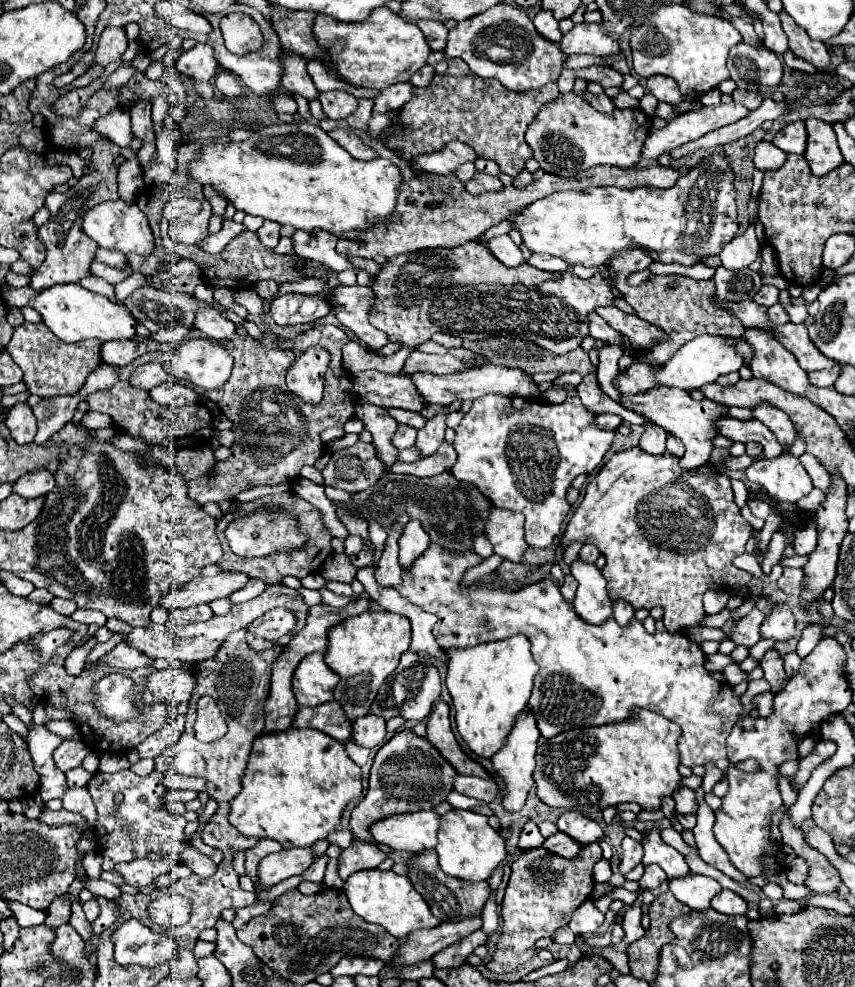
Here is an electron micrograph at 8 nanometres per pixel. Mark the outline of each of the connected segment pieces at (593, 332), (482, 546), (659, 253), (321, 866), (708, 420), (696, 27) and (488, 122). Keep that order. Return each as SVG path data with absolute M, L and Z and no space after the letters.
M590 312L590 314L588 314L588 320L590 320L590 336L592 336L592 338L602 340L602 342L606 342L606 344L622 344L620 332L612 330L596 312Z
M480 534L480 536L474 538L474 552L476 552L478 556L482 556L482 558L488 558L488 556L494 554L494 552L492 552L492 546L488 544L488 538L486 538L484 534Z
M714 154L708 160L692 166L686 176L682 176L672 188L650 188L640 186L634 190L624 188L586 188L586 190L568 190L560 194L552 194L548 198L536 200L522 208L520 214L508 218L512 230L522 234L522 244L530 252L546 252L564 260L570 266L600 266L610 260L614 252L628 248L646 248L650 256L658 262L670 264L678 262L682 266L698 264L702 256L720 252L720 244L732 240L738 232L736 222L736 190L734 190L734 172L730 160L722 154Z
M324 854L322 858L318 858L304 874L302 874L302 880L308 880L308 882L322 882L324 878L324 870L326 870L326 862L328 862L328 856Z
M660 386L660 388L650 388L646 392L640 394L620 394L620 404L626 410L632 410L648 420L652 420L654 424L662 426L666 432L674 434L676 438L680 438L686 446L686 454L680 458L680 466L684 470L698 470L700 466L704 466L710 460L710 452L712 452L712 438L718 434L716 432L716 420L720 420L722 416L726 416L726 408L714 404L712 400L692 400L690 394L686 390L680 388L668 388L668 386Z
M666 4L648 14L644 24L630 34L634 72L640 78L650 78L654 74L668 76L676 80L684 96L698 100L704 92L716 88L728 78L726 58L730 48L740 40L740 32L728 20L716 16L700 16L682 4Z
M450 60L446 74L434 74L426 88L412 90L410 102L400 108L398 122L404 132L400 132L400 136L396 132L386 146L388 150L398 152L400 158L414 158L440 150L448 144L448 140L460 140L468 144L478 158L494 160L500 166L500 172L514 178L532 156L532 150L524 140L526 128L536 118L538 108L542 108L544 102L552 102L556 96L556 84L546 84L544 88L534 88L528 92L512 92L498 80L476 76L464 60Z

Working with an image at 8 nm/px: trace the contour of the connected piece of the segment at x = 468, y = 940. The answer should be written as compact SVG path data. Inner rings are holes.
M476 930L470 936L466 936L464 940L456 942L450 948L444 948L436 956L432 956L432 962L436 968L456 968L466 962L466 958L474 952L476 946L486 944L486 940L488 940L488 936L482 930Z

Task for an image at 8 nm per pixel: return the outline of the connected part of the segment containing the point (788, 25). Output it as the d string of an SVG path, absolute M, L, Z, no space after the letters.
M782 10L778 16L780 16L780 22L782 22L782 30L784 30L786 36L788 36L788 46L790 46L790 50L792 50L796 56L812 62L818 70L828 70L830 54L828 54L824 42L810 38L810 36L806 34L806 30L800 28L784 10Z

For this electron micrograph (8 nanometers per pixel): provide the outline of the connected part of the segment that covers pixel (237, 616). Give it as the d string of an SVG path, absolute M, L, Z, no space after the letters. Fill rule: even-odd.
M276 584L276 586L268 586L260 596L252 598L250 602L242 602L242 604L234 604L232 610L224 616L212 616L210 620L206 622L198 622L198 624L188 624L188 626L178 626L178 624L172 624L172 622L166 622L166 624L148 624L148 626L138 626L138 628L132 628L132 632L126 636L126 642L136 648L138 652L146 654L148 658L166 658L166 660L182 660L182 662L190 662L190 664L196 664L200 660L208 660L212 658L220 644L224 642L224 638L230 634L230 632L236 632L236 630L242 630L248 626L248 620L254 620L258 616L262 616L266 612L266 608L276 608L276 606L282 606L282 608L288 608L290 612L294 612L296 620L300 620L298 628L304 626L304 620L306 620L306 610L308 606L304 604L302 596L284 586L284 584Z

